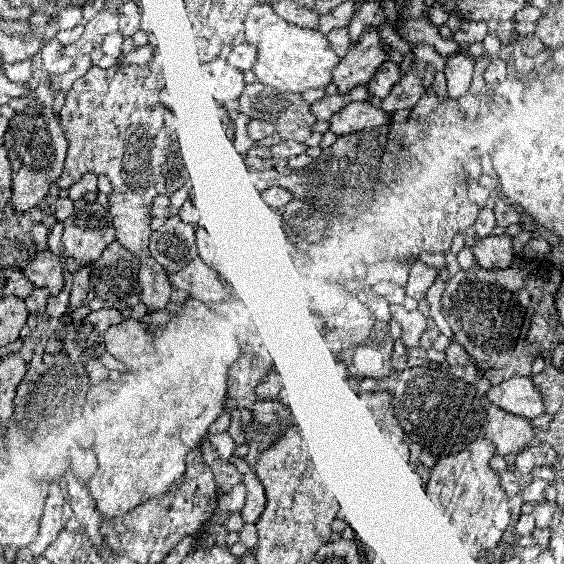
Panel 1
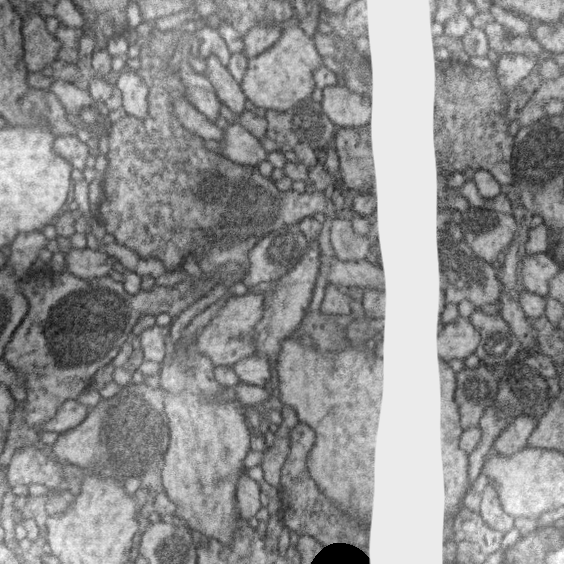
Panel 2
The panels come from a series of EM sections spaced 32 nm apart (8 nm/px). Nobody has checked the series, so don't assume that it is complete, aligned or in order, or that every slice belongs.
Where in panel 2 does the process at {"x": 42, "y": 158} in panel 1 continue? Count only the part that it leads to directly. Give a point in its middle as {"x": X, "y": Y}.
{"x": 541, "y": 154}

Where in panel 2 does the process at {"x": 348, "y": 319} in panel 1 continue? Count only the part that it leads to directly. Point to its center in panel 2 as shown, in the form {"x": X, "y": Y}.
{"x": 228, "y": 338}

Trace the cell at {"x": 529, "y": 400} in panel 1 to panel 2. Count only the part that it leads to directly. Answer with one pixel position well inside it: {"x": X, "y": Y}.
{"x": 71, "y": 415}

